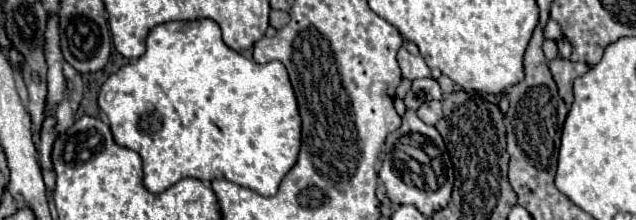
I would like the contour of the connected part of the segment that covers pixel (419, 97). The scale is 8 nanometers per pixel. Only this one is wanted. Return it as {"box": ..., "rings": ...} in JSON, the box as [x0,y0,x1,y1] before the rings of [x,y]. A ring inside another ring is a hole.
{"box":[403,78,441,110],"rings":[[[423,78],[423,80],[413,80],[411,92],[403,98],[403,104],[407,106],[407,110],[417,110],[423,102],[429,100],[439,100],[441,98],[441,90],[439,84],[433,78]]]}

